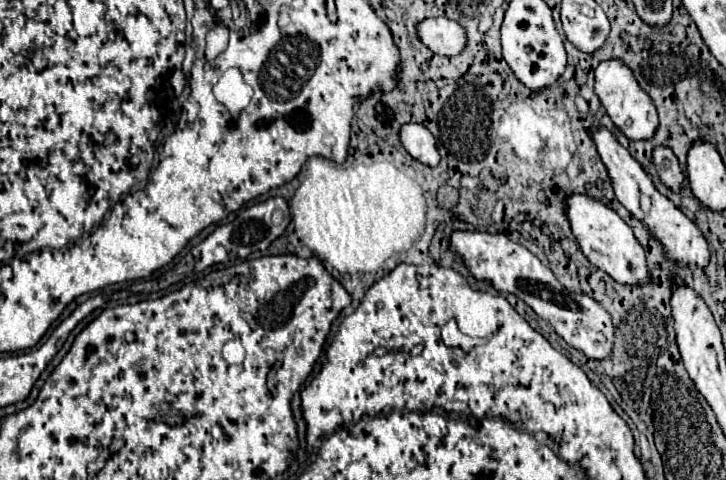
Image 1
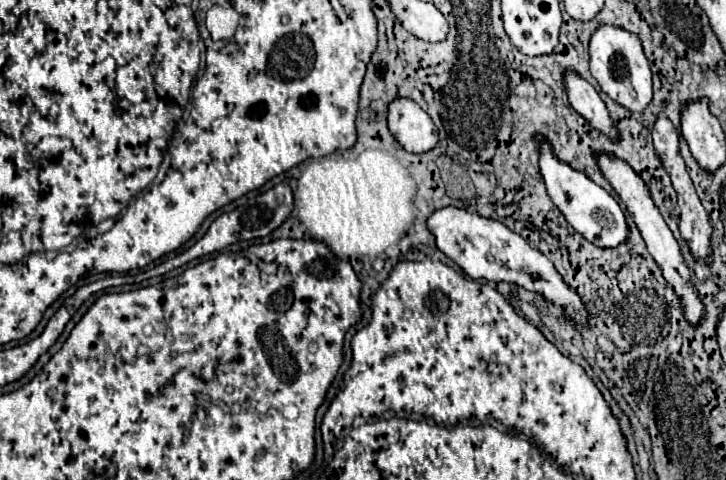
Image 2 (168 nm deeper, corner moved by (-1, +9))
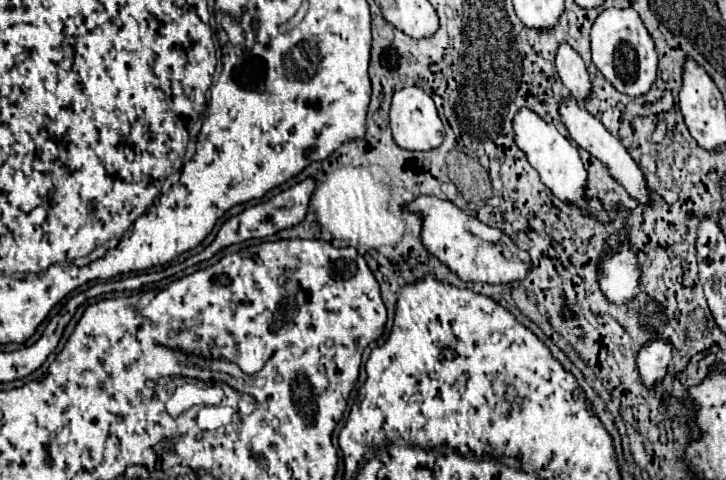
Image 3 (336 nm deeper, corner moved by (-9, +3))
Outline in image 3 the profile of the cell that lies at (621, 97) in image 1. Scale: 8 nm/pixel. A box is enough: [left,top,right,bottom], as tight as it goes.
[592,8,656,96]

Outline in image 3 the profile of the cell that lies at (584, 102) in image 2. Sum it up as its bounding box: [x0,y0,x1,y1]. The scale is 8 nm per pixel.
[556,44,592,104]

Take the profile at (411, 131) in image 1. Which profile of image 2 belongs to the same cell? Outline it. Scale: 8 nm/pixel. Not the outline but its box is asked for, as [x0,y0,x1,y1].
[388,98,438,152]

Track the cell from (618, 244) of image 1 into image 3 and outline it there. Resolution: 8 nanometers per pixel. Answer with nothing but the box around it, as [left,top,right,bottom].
[514,108,612,224]

